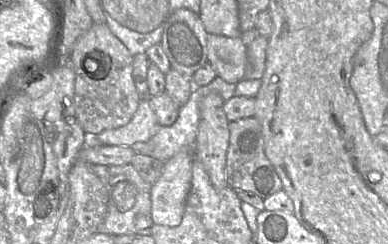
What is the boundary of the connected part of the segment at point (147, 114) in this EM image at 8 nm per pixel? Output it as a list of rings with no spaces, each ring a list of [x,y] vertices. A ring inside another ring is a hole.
[[[141,97],[136,112],[126,125],[97,134],[99,143],[109,146],[132,146],[137,142],[149,141],[159,125],[148,98]]]

